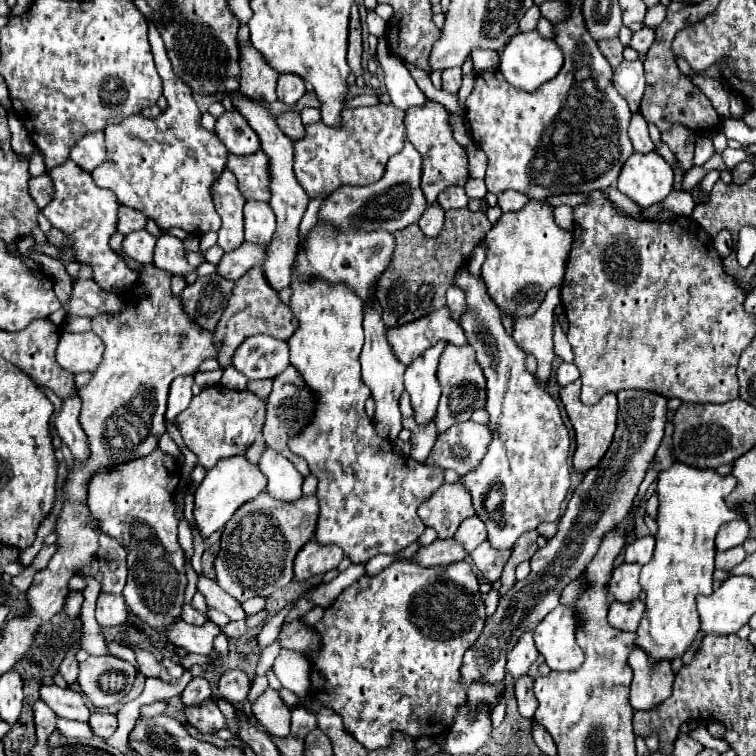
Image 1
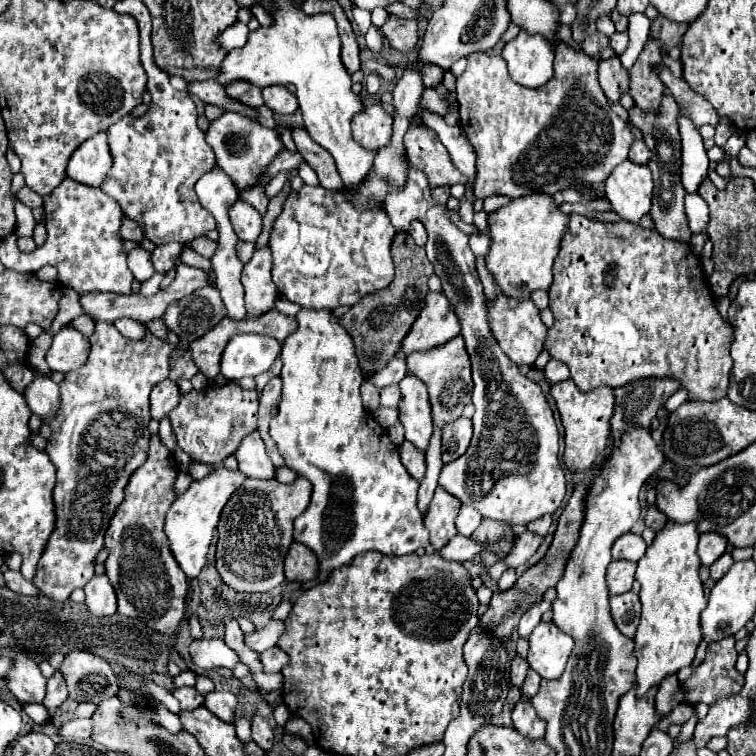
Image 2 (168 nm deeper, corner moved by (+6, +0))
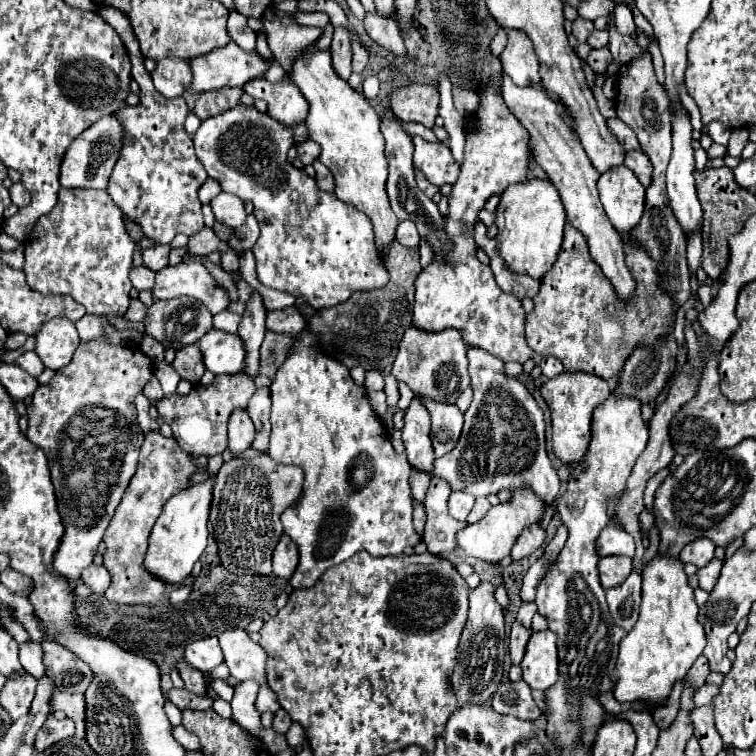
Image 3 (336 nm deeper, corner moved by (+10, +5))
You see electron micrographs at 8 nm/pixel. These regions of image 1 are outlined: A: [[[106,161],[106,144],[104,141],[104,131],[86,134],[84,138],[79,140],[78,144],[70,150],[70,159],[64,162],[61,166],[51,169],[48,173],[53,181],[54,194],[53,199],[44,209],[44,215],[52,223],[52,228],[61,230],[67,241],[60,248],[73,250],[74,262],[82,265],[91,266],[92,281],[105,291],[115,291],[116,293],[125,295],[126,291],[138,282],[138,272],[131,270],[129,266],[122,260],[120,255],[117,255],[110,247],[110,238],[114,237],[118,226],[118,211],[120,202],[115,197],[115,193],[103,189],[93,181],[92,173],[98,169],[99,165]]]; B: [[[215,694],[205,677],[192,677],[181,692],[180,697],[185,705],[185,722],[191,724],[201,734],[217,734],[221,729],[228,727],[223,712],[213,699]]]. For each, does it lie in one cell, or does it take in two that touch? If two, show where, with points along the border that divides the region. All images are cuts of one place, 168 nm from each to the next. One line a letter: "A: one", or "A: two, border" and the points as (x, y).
A: two, border (70, 158), (80, 168), (91, 173)
B: two, border (212, 698), (209, 697), (198, 705), (188, 705), (185, 707)

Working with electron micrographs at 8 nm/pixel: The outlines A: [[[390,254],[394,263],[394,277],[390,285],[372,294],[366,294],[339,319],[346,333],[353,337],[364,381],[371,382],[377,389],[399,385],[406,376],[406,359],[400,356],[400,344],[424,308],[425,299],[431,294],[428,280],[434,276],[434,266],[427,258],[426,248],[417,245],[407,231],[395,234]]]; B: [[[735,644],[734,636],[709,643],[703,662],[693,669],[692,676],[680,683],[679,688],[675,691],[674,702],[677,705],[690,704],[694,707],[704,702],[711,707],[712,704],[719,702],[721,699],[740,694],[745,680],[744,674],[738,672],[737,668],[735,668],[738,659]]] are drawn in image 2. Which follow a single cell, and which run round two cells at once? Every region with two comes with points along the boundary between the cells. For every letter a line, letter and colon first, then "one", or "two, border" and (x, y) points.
A: two, border (399, 356), (394, 356), (383, 367), (374, 372), (364, 373)
B: one

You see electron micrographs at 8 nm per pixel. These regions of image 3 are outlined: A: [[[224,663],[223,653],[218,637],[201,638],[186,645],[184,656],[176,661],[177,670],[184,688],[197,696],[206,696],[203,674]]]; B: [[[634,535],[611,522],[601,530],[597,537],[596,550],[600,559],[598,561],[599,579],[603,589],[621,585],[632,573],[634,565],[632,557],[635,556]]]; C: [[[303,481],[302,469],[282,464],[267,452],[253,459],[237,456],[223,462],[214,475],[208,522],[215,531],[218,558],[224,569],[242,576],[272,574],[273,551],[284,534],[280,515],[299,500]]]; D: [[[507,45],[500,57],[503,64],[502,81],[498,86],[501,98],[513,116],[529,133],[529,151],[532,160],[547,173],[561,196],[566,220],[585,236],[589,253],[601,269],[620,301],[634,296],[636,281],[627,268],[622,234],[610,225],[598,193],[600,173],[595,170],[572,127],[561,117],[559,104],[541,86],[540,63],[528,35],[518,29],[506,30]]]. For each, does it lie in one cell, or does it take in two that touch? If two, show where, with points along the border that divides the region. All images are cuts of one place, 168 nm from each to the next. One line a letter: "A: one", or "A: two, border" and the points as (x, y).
A: two, border (183, 657), (187, 663), (203, 673)
B: two, border (600, 558), (609, 554), (622, 554), (631, 558)
C: one
D: two, border (503, 72), (519, 86), (540, 84)

